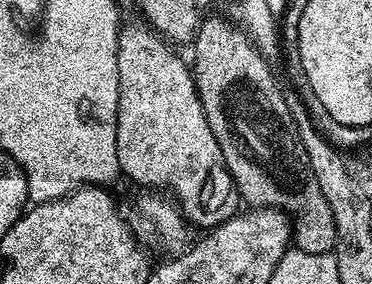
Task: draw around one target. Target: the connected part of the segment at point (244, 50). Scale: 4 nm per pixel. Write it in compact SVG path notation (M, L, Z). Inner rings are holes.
M207 17L200 23L197 29L196 37L191 42L193 48L193 62L191 58L191 73L193 82L197 86L197 94L201 98L201 107L207 116L207 124L211 124L211 132L215 132L215 140L219 144L219 152L223 152L223 160L227 164L227 168L231 172L234 184L237 185L237 193L242 203L246 202L246 207L260 208L263 211L280 211L284 212L291 219L291 242L294 247L303 252L315 252L316 254L330 253L336 247L337 233L335 232L335 216L331 216L331 208L327 204L327 200L323 196L323 192L315 184L309 184L305 190L305 178L307 182L307 163L305 160L305 149L301 143L301 137L297 131L295 120L291 116L291 112L287 108L287 100L285 99L286 91L281 90L277 84L276 78L273 76L270 59L265 58L257 50L257 45L249 37L248 33L240 25L228 22L225 18L209 18Z

